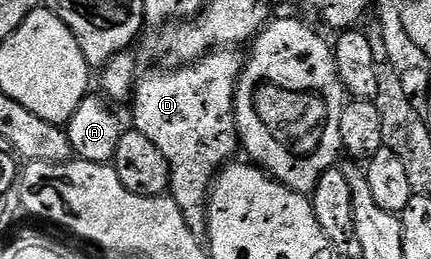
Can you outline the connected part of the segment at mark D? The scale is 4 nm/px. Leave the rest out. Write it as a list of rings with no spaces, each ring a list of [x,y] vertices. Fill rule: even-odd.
[[[211,50],[205,56],[192,64],[175,67],[174,72],[150,72],[146,77],[139,79],[134,85],[132,93],[132,105],[134,104],[134,124],[133,127],[140,134],[144,134],[144,138],[150,139],[156,146],[156,150],[160,150],[160,154],[164,154],[164,158],[168,158],[168,166],[170,167],[170,187],[168,194],[176,202],[176,206],[180,206],[180,210],[184,214],[184,222],[188,222],[188,230],[192,230],[199,238],[206,236],[206,206],[210,198],[210,190],[214,182],[215,176],[235,159],[234,151],[237,153],[240,148],[238,139],[238,123],[236,122],[236,114],[234,113],[234,86],[237,84],[242,66],[244,63],[243,53],[238,50]]]

